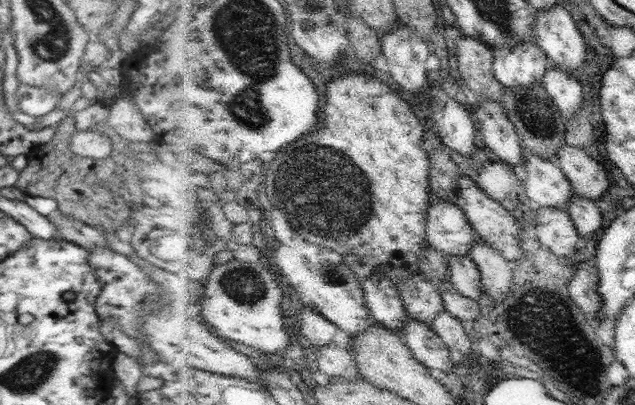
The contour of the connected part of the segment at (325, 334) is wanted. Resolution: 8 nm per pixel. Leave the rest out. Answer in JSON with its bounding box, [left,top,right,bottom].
[299,307,339,349]

